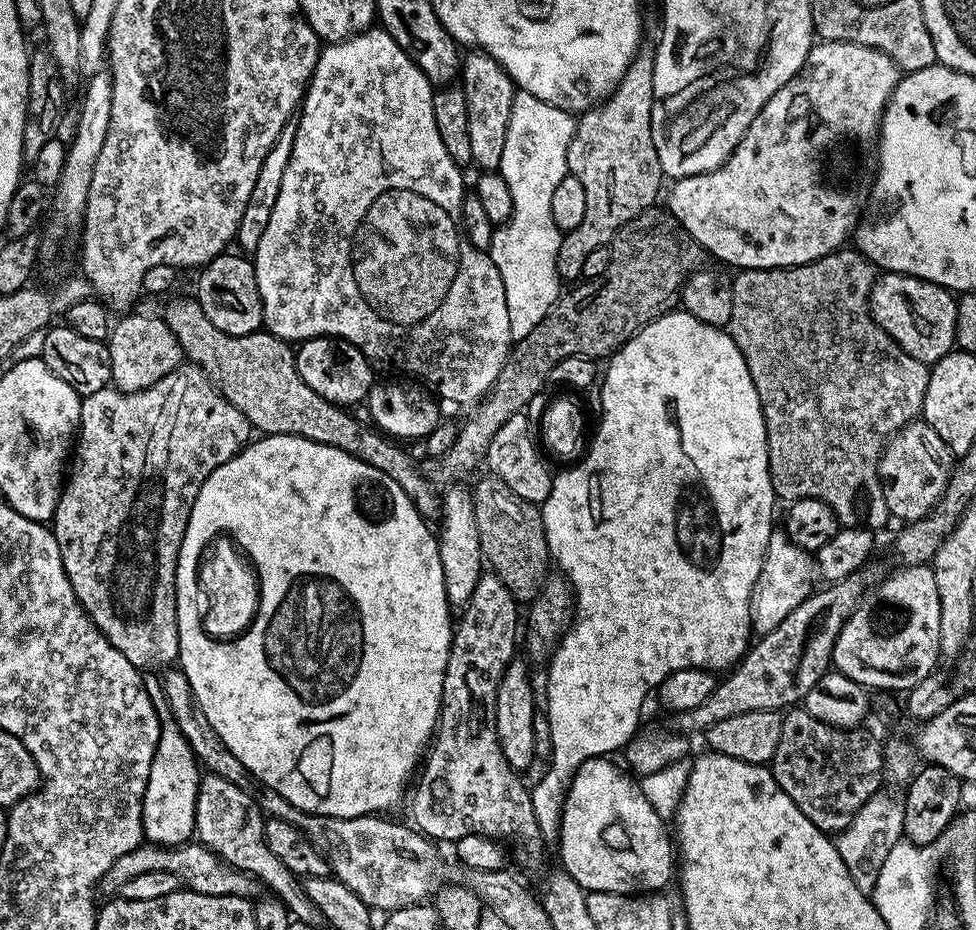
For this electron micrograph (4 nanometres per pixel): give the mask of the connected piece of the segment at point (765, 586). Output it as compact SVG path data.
M773 530L770 542L766 546L766 554L762 562L760 577L756 590L752 594L752 626L757 633L763 634L774 630L794 606L798 606L808 596L812 595L812 575L817 575L818 568L814 563L813 553L793 544L783 531Z

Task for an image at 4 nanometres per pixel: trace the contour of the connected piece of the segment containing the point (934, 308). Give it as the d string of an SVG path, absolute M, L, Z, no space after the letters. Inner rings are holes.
M901 272L877 275L868 299L868 309L878 326L894 338L894 342L910 358L925 362L941 360L956 344L956 306L958 300L949 289L917 276Z

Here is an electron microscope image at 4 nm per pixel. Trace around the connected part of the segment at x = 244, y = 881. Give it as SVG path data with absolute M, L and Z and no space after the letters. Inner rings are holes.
M151 842L141 843L140 847L122 854L122 858L118 858L118 862L114 862L110 870L106 870L98 885L99 891L103 895L105 892L105 897L115 897L121 886L147 871L166 871L175 876L187 891L207 896L237 896L243 900L255 901L262 892L259 879L236 869L199 842L171 846L161 846Z

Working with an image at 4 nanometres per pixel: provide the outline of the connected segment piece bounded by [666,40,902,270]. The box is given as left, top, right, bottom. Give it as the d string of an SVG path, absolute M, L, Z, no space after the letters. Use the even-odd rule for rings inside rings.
M829 40L813 43L810 54L798 70L798 74L794 74L794 78L790 78L790 82L786 82L786 86L782 86L782 90L778 90L778 94L774 94L774 98L770 98L766 102L766 106L762 106L762 110L754 118L754 122L750 122L746 134L738 142L738 146L732 151L727 162L706 174L694 174L677 180L671 185L673 188L669 192L667 189L667 211L671 212L673 218L700 243L701 248L709 257L717 256L721 260L717 260L721 265L732 270L793 268L840 251L849 243L850 237L855 233L856 226L868 203L868 193L872 190L874 179L874 153L878 147L880 119L884 117L884 108L888 105L890 94L896 89L901 75L900 69L889 56L870 46L858 46L854 42L830 42Z

